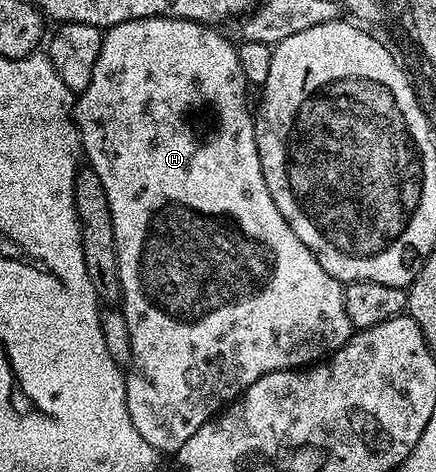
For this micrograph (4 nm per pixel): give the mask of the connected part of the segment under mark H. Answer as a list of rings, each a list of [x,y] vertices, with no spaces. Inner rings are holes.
[[[177,17],[130,19],[126,23],[118,23],[114,27],[103,30],[102,51],[98,51],[98,63],[94,63],[94,75],[90,75],[90,83],[74,101],[74,116],[76,129],[80,133],[82,153],[87,164],[98,175],[98,179],[106,191],[106,203],[110,203],[110,219],[114,223],[114,247],[118,255],[118,279],[120,280],[119,304],[122,306],[122,312],[126,319],[126,327],[130,329],[130,351],[132,352],[132,363],[124,378],[126,407],[130,411],[130,420],[134,422],[134,428],[138,430],[138,435],[142,435],[142,439],[146,439],[146,443],[150,443],[150,447],[154,447],[161,455],[175,453],[178,447],[182,447],[182,443],[186,443],[186,439],[190,439],[190,435],[194,435],[194,431],[198,431],[198,427],[202,427],[202,423],[206,423],[212,416],[221,412],[225,406],[235,401],[262,375],[276,373],[279,369],[299,369],[319,363],[329,355],[338,352],[351,339],[354,332],[350,319],[346,315],[341,282],[335,281],[326,271],[322,271],[322,263],[318,263],[318,259],[314,259],[310,247],[306,247],[306,243],[302,243],[302,239],[298,239],[298,235],[294,235],[294,231],[290,231],[290,223],[286,223],[286,219],[282,219],[282,211],[278,211],[278,207],[274,207],[274,199],[270,199],[270,187],[266,187],[266,179],[262,175],[262,167],[258,159],[254,113],[250,105],[248,109],[248,101],[244,98],[248,93],[248,77],[244,74],[244,65],[240,62],[235,47],[222,34],[215,33],[216,31],[215,28],[202,25],[199,21],[187,21]],[[195,109],[205,109],[208,112],[209,129],[201,137],[199,131],[192,126],[191,117]]]

